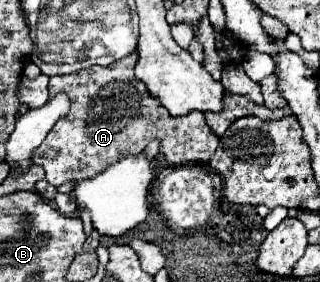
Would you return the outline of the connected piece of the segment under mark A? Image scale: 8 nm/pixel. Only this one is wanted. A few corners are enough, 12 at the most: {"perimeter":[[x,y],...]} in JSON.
{"perimeter":[[133,52],[49,78],[69,114],[33,154],[45,180],[91,178],[155,138],[209,162],[201,112],[175,118],[133,78]]}

